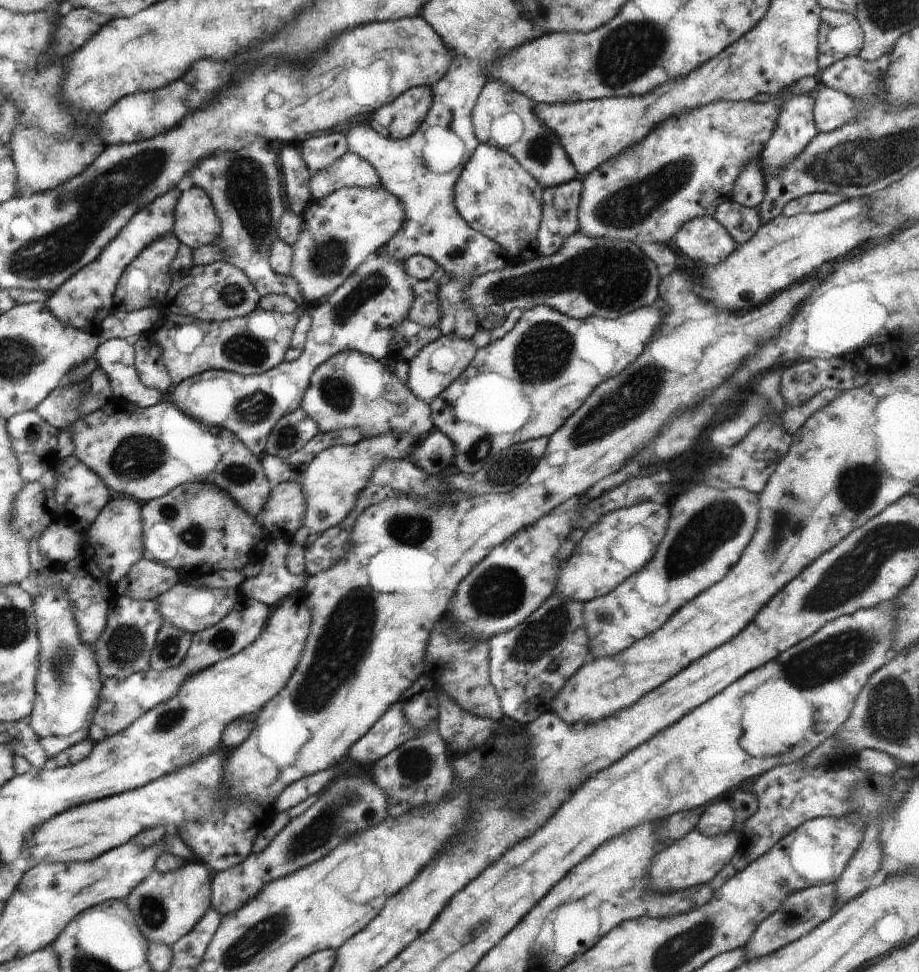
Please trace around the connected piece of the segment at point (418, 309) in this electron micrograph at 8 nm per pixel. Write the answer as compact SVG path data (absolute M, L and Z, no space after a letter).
M435 277L425 281L417 281L412 285L413 301L407 318L412 322L432 326L439 323L441 310L437 297L440 284Z

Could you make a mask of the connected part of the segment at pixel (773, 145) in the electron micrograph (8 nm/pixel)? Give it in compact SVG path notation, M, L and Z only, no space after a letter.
M796 95L781 104L776 128L765 144L763 151L759 154L760 166L762 166L765 176L768 176L768 173L775 175L779 172L779 169L786 167L793 158L799 156L808 146L808 143L819 133L813 117L814 103L814 96Z

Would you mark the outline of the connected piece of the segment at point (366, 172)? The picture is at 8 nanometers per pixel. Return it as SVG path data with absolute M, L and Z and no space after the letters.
M348 151L329 169L319 170L311 175L309 187L313 198L321 199L340 187L376 188L382 186L374 167L357 154Z

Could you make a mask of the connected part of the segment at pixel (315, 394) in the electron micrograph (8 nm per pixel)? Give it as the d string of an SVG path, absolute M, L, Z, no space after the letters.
M346 351L331 356L328 364L338 372L312 373L309 387L300 402L300 408L317 424L320 431L359 428L364 439L398 431L421 439L433 430L429 404L420 400L403 382L399 382L399 378L384 363L358 351Z

